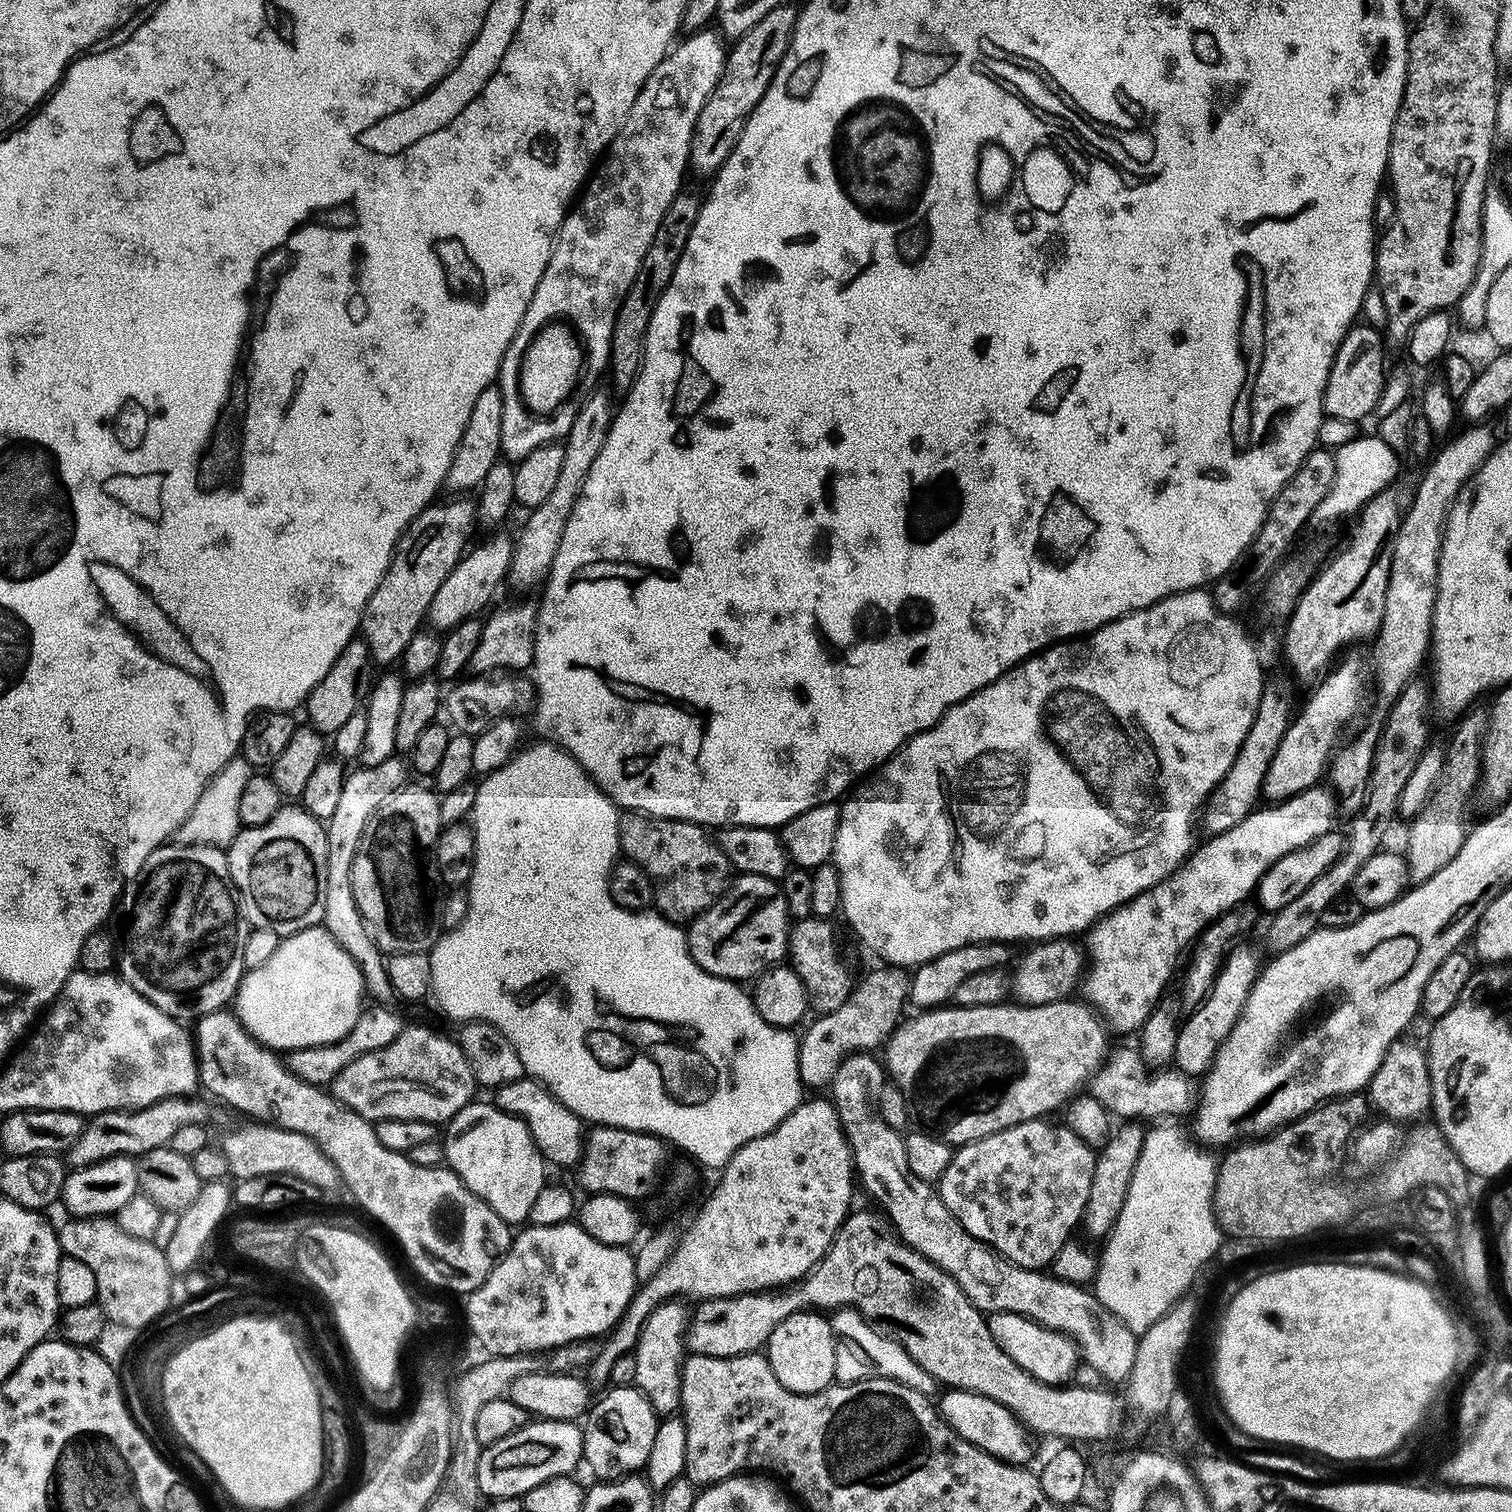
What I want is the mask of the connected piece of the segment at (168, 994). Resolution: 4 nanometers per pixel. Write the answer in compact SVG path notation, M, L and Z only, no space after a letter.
M165 843L150 854L139 884L128 925L124 928L124 940L122 936L118 944L119 975L127 984L134 986L142 998L170 1016L199 1018L206 1012L227 1009L233 1003L246 971L246 928L230 878L227 851L208 844Z

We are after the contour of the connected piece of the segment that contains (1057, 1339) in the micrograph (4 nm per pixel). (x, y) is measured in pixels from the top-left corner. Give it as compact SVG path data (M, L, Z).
M992 1312L987 1315L988 1329L999 1348L1013 1358L1014 1362L1044 1384L1062 1386L1069 1380L1078 1364L1080 1351L1075 1341L1061 1332L1051 1331L1035 1320L1013 1312Z

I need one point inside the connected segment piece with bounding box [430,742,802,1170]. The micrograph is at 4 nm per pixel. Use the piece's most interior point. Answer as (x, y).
(606, 1008)

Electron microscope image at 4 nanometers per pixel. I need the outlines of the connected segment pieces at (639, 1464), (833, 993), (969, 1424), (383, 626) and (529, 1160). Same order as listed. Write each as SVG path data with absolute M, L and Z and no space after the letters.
M635 1386L627 1387L609 1387L603 1393L605 1396L589 1407L582 1420L582 1460L585 1465L592 1467L595 1479L600 1482L618 1480L622 1476L631 1476L647 1469L650 1449L654 1446L654 1434L658 1434L660 1420L654 1408L650 1406L646 1394L642 1394Z
M807 916L804 920L793 923L788 936L787 959L806 986L809 1005L820 1014L833 1012L838 1006L842 1006L854 987L854 976L848 973L848 964L840 957L840 944L836 941L832 923L828 918Z
M947 1389L938 1399L938 1411L941 1419L962 1438L966 1438L972 1445L1007 1464L1018 1464L1021 1466L1029 1463L1032 1456L1033 1433L1025 1428L1024 1424L1010 1410L993 1399L973 1392L960 1389Z
M472 498L448 499L452 500L442 501L441 499L439 502L429 504L424 511L413 518L410 527L400 535L400 541L396 543L396 552L392 555L392 561L388 564L382 582L378 582L374 594L370 594L366 602L360 619L359 631L362 633L362 639L368 644L369 656L377 665L395 665L404 655L406 646L410 646L410 638L414 638L414 634L421 631L430 602L434 602L434 594L438 594L442 582L446 582L446 574L454 570L454 566L469 547L468 539L471 538L476 524L478 525L476 501Z
M473 1102L458 1110L444 1130L442 1143L447 1167L457 1172L464 1185L487 1202L509 1226L523 1225L530 1206L534 1206L534 1198L538 1198L538 1190L546 1183L544 1155L536 1149L524 1121L497 1108L495 1103Z

